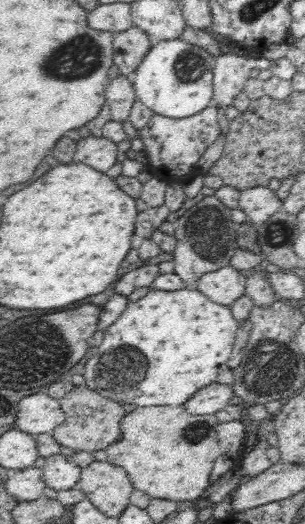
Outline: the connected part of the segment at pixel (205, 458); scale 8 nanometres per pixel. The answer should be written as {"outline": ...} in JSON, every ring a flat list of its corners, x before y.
{"outline":[[136,407,120,421,122,439,111,443,105,450,107,461,126,469,133,489,143,491,154,500,190,501,200,498,202,493,212,484,211,473,220,450,218,447,216,427,219,422,215,415,191,415,182,407]]}

